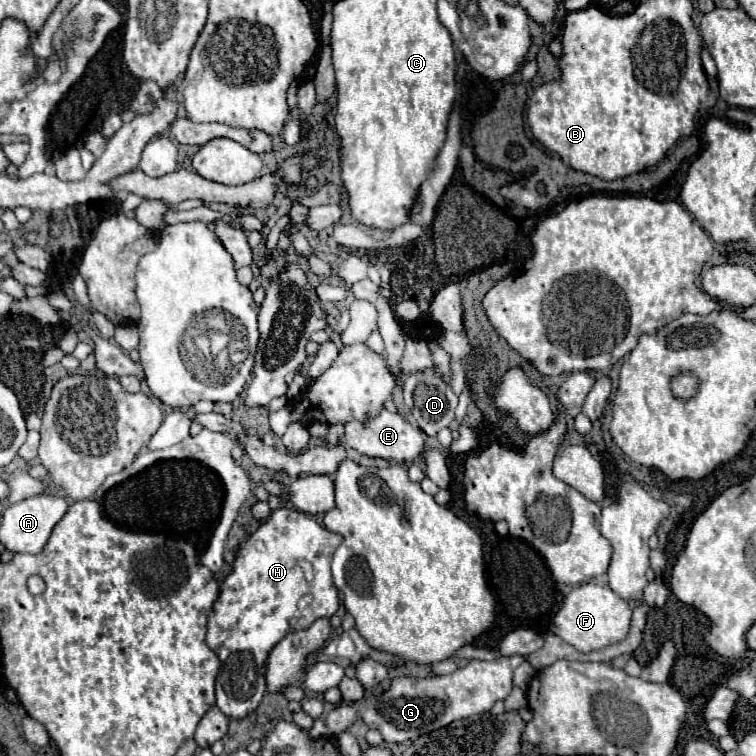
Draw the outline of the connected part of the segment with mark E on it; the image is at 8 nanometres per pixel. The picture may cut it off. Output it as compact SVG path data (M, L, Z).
M384 410L376 418L372 418L368 422L368 428L364 428L360 422L346 422L344 436L340 436L340 444L344 448L352 448L352 450L356 450L364 456L372 456L372 458L386 458L386 460L398 462L398 464L408 464L408 462L416 460L424 450L424 440L426 440L426 434L420 428L414 428L404 416L392 414L388 410Z

